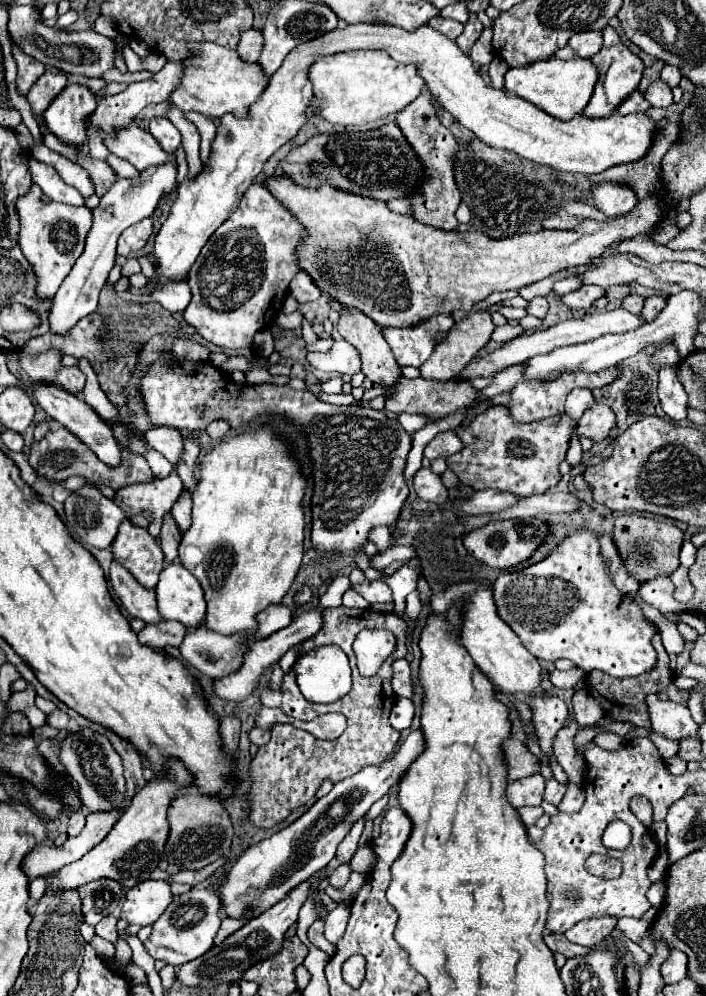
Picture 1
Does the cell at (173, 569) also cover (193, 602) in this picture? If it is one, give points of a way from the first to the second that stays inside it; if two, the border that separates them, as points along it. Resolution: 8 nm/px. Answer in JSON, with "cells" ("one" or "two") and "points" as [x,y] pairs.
{"cells":"one","points":[[177,587],[193,601]]}

